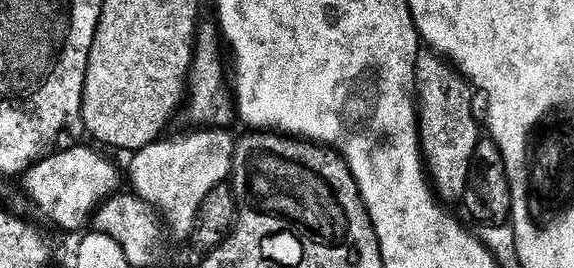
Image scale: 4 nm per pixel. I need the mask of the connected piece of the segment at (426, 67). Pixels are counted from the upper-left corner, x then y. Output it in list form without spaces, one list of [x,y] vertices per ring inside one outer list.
[[[421,48],[415,92],[420,146],[430,181],[439,201],[444,204],[459,203],[463,199],[472,176],[472,163],[476,161],[476,145],[482,137],[482,126],[476,123],[476,114],[472,111],[472,94],[474,90],[468,79],[449,59],[431,48]]]

